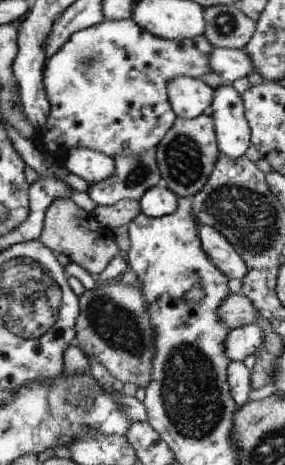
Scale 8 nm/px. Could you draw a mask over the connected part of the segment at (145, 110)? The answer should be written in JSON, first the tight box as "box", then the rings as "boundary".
{"box":[33,19,215,168],"boundary":[[[121,19],[118,21],[104,20],[95,26],[75,31],[74,35],[71,35],[67,39],[60,50],[48,58],[43,67],[43,84],[48,103],[50,104],[50,111],[46,125],[43,129],[38,130],[33,140],[38,145],[37,150],[43,155],[47,162],[50,165],[54,165],[55,168],[64,165],[68,160],[69,152],[74,148],[91,149],[98,153],[104,153],[105,156],[112,158],[117,155],[144,155],[147,151],[154,150],[160,143],[160,140],[166,136],[166,132],[172,128],[177,118],[169,102],[169,83],[179,77],[198,78],[206,75],[208,72],[212,72],[211,63],[214,50],[215,48],[212,46],[210,40],[204,36],[180,41],[163,40],[154,37],[152,33],[148,33],[145,29],[140,28],[140,26],[131,19]]]}

